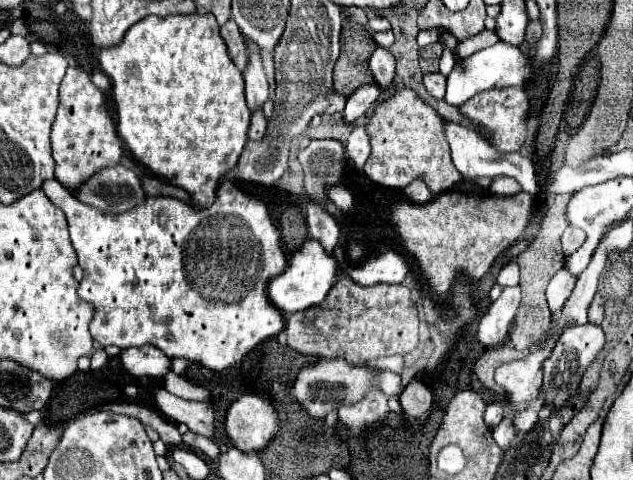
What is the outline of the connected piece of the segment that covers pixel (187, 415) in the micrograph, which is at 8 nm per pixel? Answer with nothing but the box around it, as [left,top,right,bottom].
[154,389,218,443]

